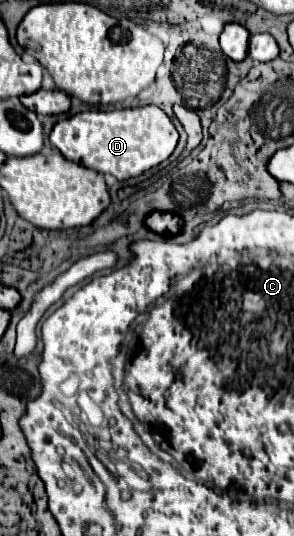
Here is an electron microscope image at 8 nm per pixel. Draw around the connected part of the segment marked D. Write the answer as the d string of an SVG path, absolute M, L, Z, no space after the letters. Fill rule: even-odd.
M146 105L120 111L86 111L66 117L54 125L50 141L68 161L100 173L110 173L124 181L166 161L178 143L178 131L160 107Z

